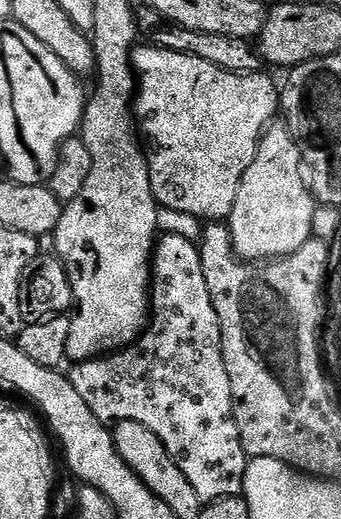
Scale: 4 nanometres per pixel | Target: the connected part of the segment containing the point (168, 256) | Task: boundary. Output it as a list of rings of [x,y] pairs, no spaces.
[[[162,235],[156,241],[153,259],[151,261],[151,319],[142,332],[141,337],[127,348],[120,348],[118,352],[110,352],[107,356],[98,356],[96,360],[82,360],[73,369],[68,369],[67,375],[71,386],[75,386],[83,402],[87,402],[91,414],[99,418],[106,426],[112,426],[119,422],[139,422],[147,426],[159,442],[171,454],[175,466],[183,470],[183,478],[191,482],[191,490],[199,494],[202,502],[218,500],[219,498],[231,498],[241,496],[245,491],[245,471],[250,462],[243,450],[243,442],[239,438],[239,426],[235,422],[233,413],[233,399],[231,398],[231,378],[227,378],[227,366],[223,362],[223,350],[221,349],[221,327],[219,326],[219,314],[215,314],[215,306],[211,306],[211,294],[207,290],[207,282],[203,279],[203,262],[201,261],[201,249],[194,241],[179,236]]]

